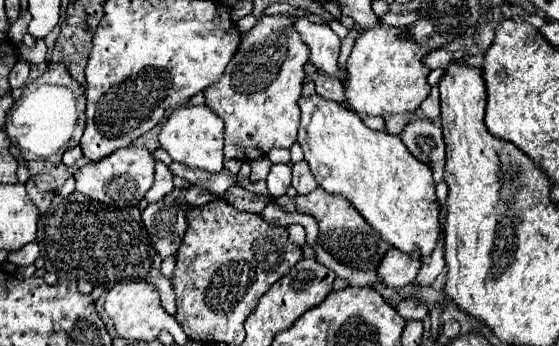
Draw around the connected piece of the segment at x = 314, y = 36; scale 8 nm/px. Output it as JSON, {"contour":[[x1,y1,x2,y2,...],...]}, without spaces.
{"contour":[[296,18,294,28,300,34,302,42,310,48,308,62,318,70,336,76,344,82,344,74,338,70,338,54,340,54,340,38,332,32,330,26,312,24,308,18]]}

